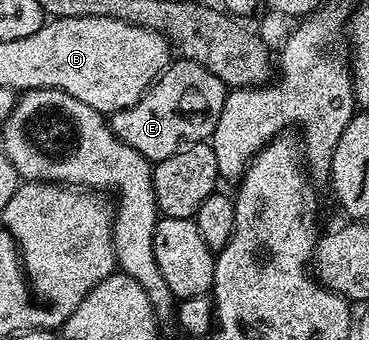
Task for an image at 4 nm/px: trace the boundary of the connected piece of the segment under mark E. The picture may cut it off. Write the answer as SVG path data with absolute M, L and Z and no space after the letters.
M175 59L151 84L136 106L113 113L108 123L114 136L151 162L176 154L188 144L206 142L213 137L220 110L224 110L227 87L214 72L191 60Z

